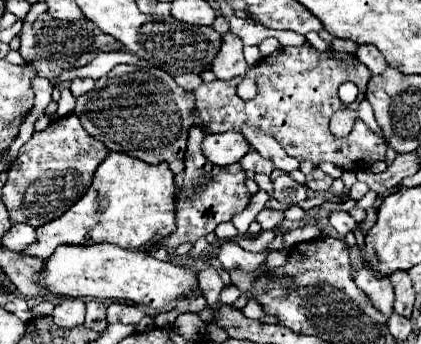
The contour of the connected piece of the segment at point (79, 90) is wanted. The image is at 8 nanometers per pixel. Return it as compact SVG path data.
M75 78L75 80L71 80L71 92L73 92L73 96L75 98L79 98L79 96L83 96L85 92L89 92L89 90L93 90L95 88L95 80L93 78Z

